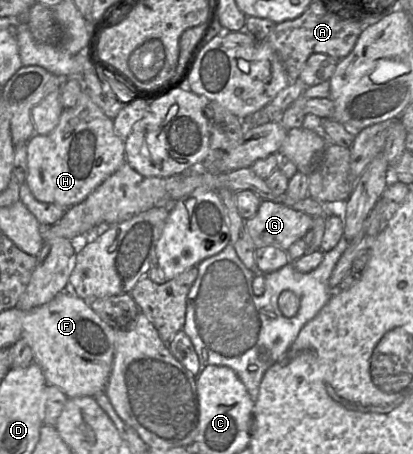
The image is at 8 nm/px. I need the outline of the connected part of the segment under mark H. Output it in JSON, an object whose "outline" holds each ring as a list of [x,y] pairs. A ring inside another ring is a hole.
{"outline":[[[84,89],[74,107],[63,109],[58,125],[50,134],[34,134],[27,142],[25,182],[38,201],[70,208],[84,201],[126,162],[124,140],[116,133],[113,119],[103,113]]]}

